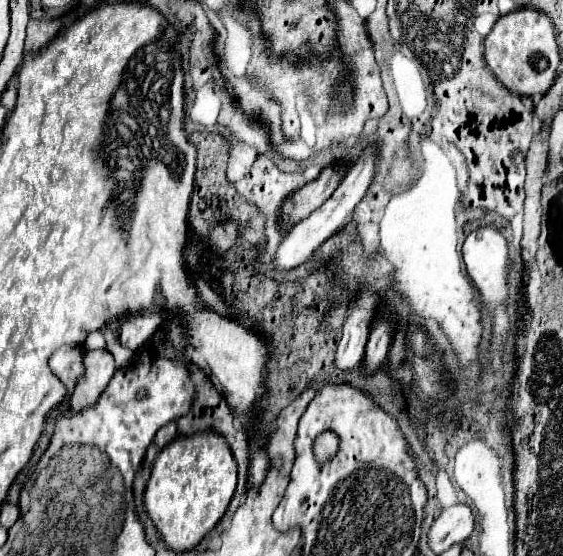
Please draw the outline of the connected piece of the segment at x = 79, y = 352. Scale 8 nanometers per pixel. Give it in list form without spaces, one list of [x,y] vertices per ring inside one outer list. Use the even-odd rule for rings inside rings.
[[[83,346],[59,348],[49,358],[49,368],[65,384],[67,398],[71,398],[81,376],[85,376],[85,348]]]

